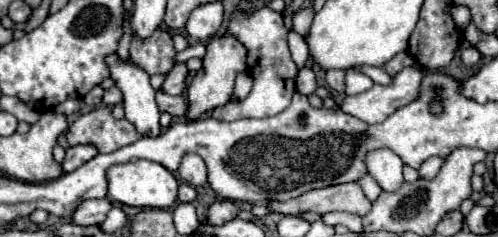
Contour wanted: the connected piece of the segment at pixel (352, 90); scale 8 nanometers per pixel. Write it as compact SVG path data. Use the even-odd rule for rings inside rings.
M348 70L346 72L346 90L344 90L346 94L360 94L360 92L370 90L372 86L374 84L366 74L362 74L358 70Z

